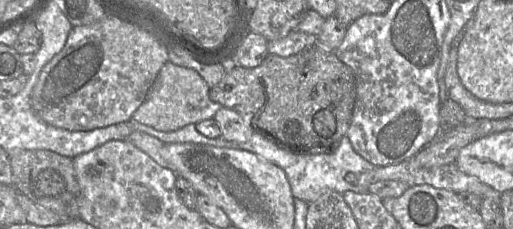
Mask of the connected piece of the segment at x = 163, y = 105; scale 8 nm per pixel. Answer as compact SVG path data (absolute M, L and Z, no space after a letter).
M168 61L162 66L145 101L132 115L132 120L161 132L173 132L186 125L212 119L222 106L210 99L209 90L195 70Z

